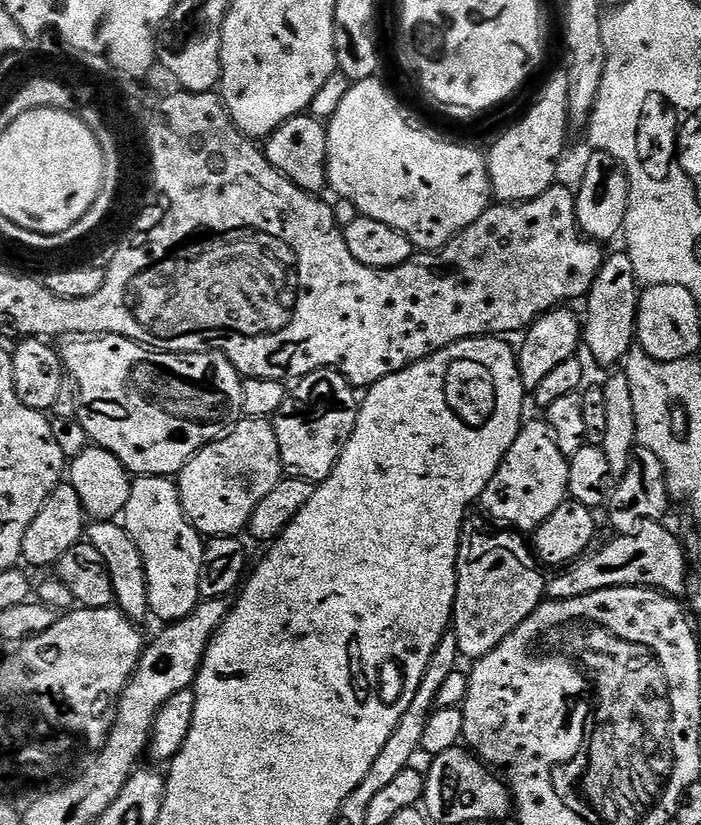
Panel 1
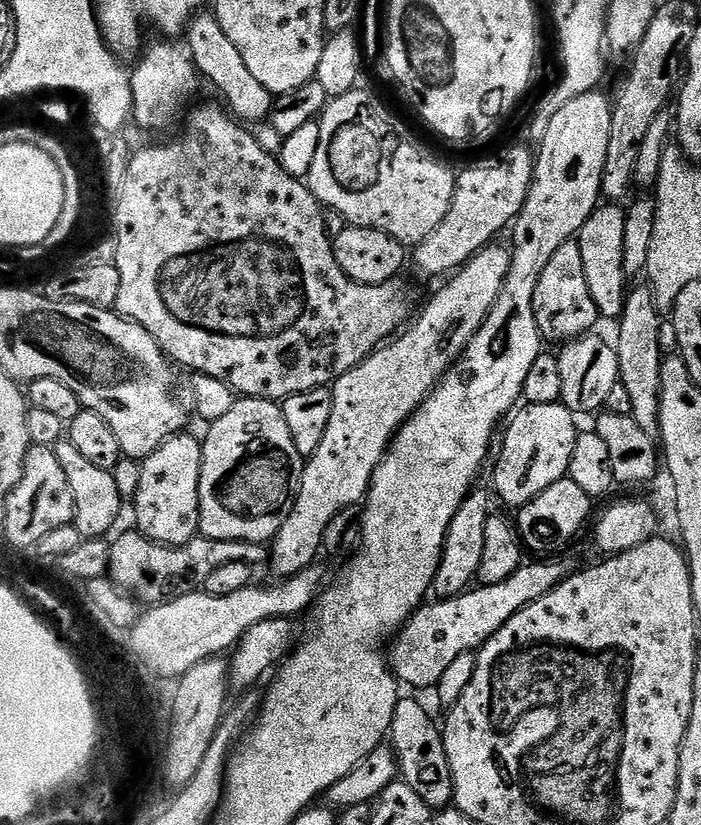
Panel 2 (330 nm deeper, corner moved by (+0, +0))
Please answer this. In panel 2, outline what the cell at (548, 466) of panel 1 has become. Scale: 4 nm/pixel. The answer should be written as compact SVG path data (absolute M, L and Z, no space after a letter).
M561 402L546 406L524 404L507 421L508 429L500 444L500 457L492 472L492 484L496 487L497 494L513 510L523 508L531 500L538 498L538 494L542 494L546 486L554 486L554 482L567 477L570 454L574 454L574 442L578 435L576 420L574 413Z

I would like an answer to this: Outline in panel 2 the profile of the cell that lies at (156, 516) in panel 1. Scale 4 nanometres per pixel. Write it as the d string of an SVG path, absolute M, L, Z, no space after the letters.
M177 434L160 444L145 456L140 464L138 488L134 497L136 503L135 527L144 536L159 544L169 544L175 548L190 542L200 530L200 459L204 457L201 441L192 436Z

